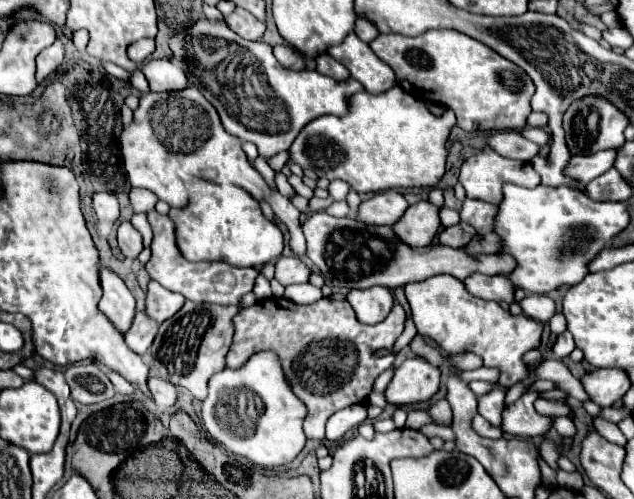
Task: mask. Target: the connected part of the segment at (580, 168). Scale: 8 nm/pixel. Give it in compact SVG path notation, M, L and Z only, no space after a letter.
M604 149L594 155L574 155L570 159L570 165L566 167L566 175L570 175L576 181L590 183L614 165L614 153L614 149Z

